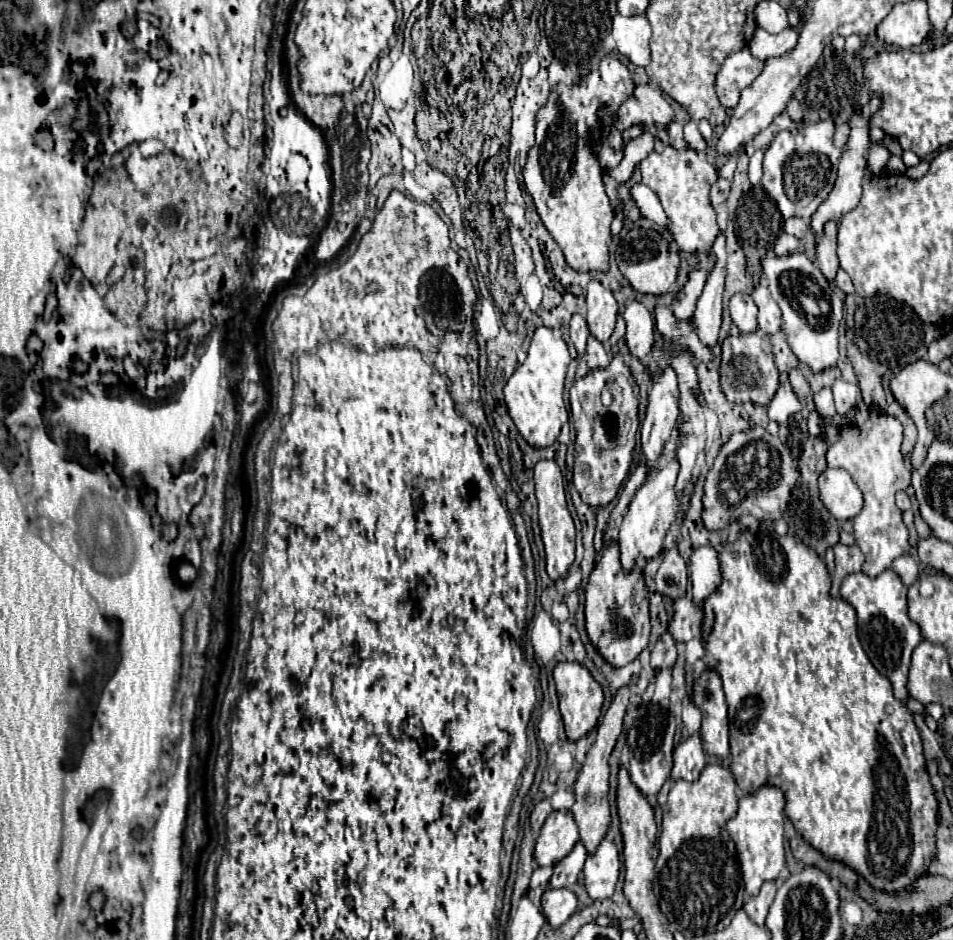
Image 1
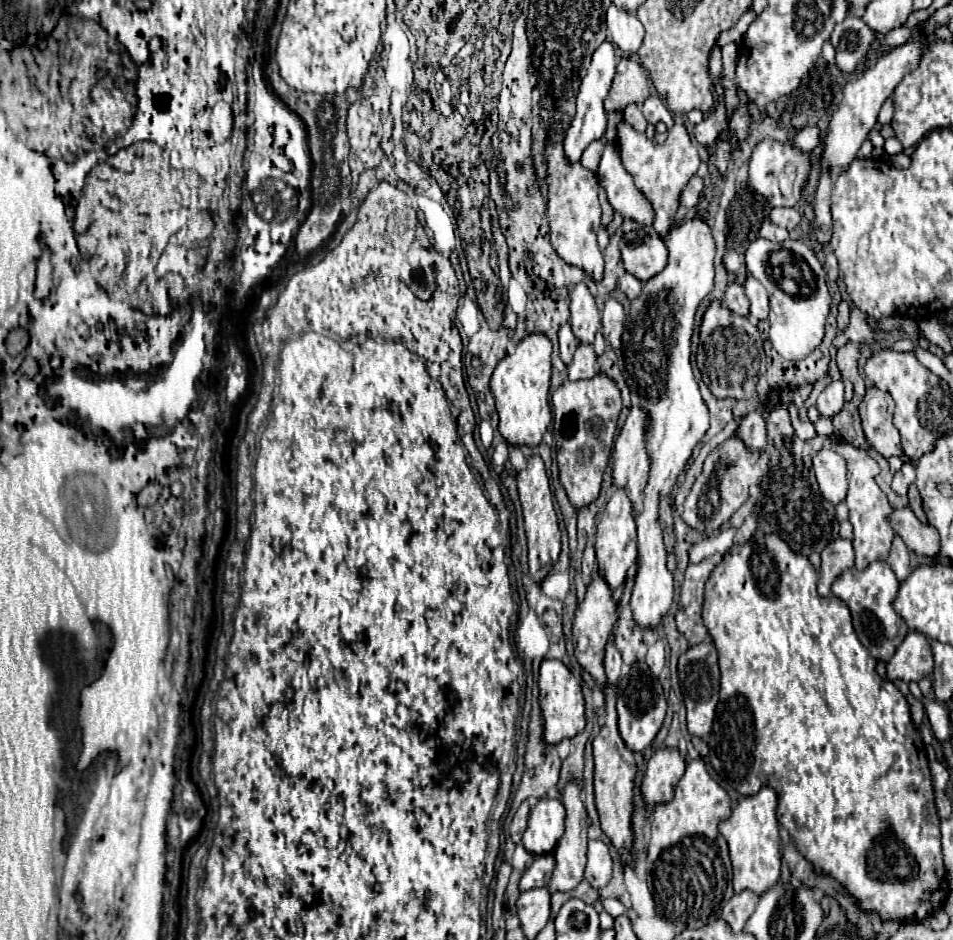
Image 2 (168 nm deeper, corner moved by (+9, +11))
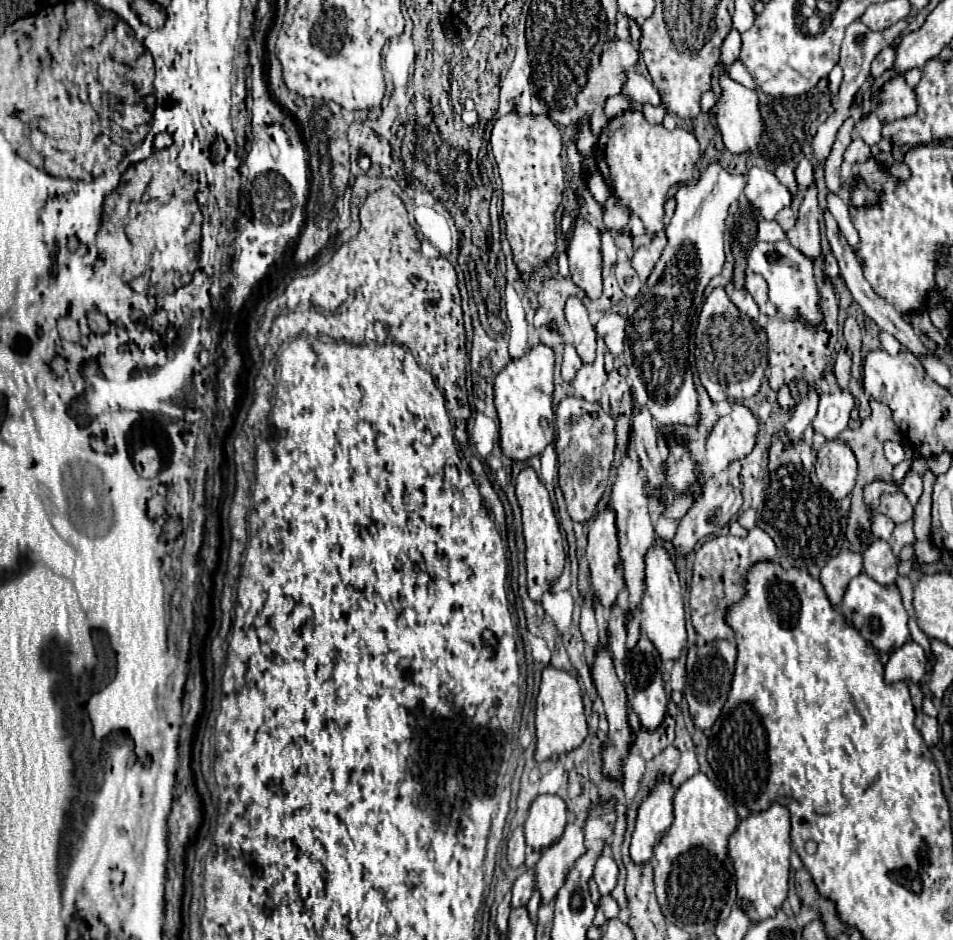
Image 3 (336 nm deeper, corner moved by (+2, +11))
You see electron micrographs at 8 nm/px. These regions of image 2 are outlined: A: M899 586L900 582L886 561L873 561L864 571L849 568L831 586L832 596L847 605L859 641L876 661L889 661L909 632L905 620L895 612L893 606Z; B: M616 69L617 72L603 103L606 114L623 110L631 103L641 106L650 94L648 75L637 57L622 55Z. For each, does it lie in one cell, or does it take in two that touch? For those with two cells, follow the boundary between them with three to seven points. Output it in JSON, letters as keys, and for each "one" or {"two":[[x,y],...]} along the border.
{"A":"one","B":"one"}

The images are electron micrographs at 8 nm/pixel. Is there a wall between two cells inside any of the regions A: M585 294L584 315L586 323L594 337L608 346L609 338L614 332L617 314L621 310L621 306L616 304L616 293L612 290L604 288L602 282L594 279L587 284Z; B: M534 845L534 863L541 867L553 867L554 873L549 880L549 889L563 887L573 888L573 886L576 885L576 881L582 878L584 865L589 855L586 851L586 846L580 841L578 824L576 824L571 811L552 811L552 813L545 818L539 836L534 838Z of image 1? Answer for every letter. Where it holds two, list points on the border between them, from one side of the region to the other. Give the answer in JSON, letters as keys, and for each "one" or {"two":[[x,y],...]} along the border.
{"A":"one","B":{"two":[[579,841],[566,855],[553,867]]}}

